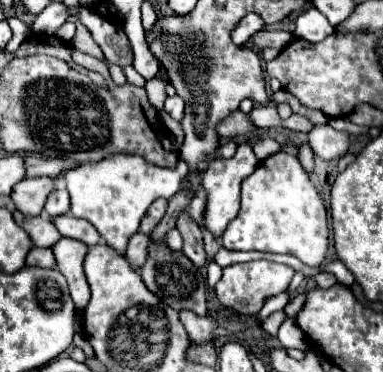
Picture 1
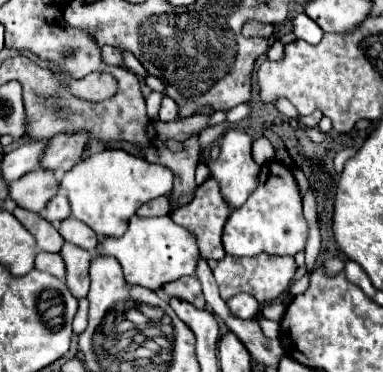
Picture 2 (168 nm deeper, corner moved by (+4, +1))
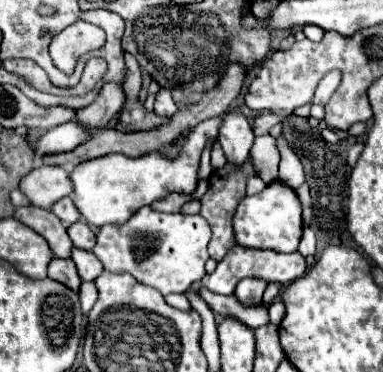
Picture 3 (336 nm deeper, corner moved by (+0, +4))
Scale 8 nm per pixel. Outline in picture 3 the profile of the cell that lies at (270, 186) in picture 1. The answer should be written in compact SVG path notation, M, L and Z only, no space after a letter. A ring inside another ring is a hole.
M274 181L266 185L266 189L258 195L244 197L234 213L234 237L236 243L242 247L254 247L254 249L274 249L282 253L292 253L298 249L298 243L302 239L302 207L298 201L298 195L292 187L288 187L282 181Z

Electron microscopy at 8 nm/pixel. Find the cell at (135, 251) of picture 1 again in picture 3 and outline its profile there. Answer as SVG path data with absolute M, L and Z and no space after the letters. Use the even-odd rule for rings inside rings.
M142 207L136 211L124 225L104 225L98 233L98 243L92 249L92 253L102 261L106 271L112 273L130 273L138 283L150 285L158 289L162 295L170 293L184 293L192 283L206 277L206 261L208 261L208 241L210 241L210 225L200 215L170 215L160 213L150 207Z

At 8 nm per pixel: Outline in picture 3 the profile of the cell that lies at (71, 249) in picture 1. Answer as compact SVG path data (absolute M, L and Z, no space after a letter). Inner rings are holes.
M72 249L72 261L78 267L78 275L82 281L94 281L102 271L102 263L98 261L98 257L92 251L82 251L82 249Z

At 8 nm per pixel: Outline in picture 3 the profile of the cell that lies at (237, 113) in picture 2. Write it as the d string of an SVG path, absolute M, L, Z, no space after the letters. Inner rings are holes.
M222 117L202 121L188 135L188 149L182 151L180 157L174 161L158 153L148 153L138 159L130 159L122 153L112 153L76 165L76 169L70 173L70 179L74 183L72 201L76 209L80 211L80 215L88 225L96 225L96 227L108 223L122 225L130 219L130 215L134 215L140 207L150 205L154 199L162 199L168 193L192 193L198 183L200 153L208 139L218 137L220 125L222 125Z

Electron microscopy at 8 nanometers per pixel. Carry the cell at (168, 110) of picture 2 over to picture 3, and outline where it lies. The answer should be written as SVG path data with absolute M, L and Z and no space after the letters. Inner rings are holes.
M158 91L156 95L156 103L154 103L154 111L162 117L172 117L178 109L176 109L176 103L170 95L170 91Z

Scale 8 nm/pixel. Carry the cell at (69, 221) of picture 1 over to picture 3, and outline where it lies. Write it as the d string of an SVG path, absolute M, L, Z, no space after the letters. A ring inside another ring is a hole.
M82 221L72 223L72 225L68 227L68 235L70 235L74 247L78 247L78 249L90 251L90 249L96 245L96 235L94 235L94 231L92 231L86 223L82 223Z

